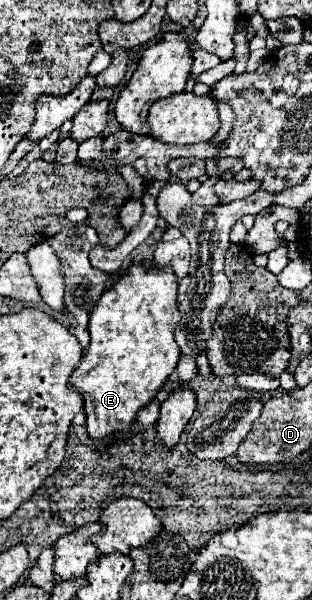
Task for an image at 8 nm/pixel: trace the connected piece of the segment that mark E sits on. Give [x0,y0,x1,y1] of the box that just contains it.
[71,266,179,440]

